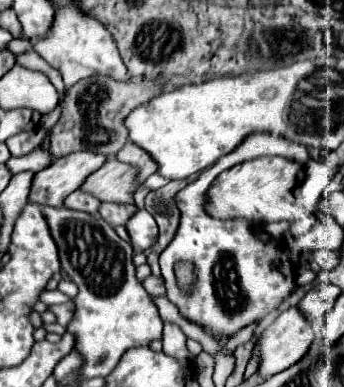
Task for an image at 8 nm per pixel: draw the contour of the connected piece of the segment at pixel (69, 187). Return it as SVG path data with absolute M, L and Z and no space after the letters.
M74 152L54 160L50 166L34 174L30 202L62 206L64 198L78 190L80 184L102 166L102 162L106 162L106 156L96 152Z

